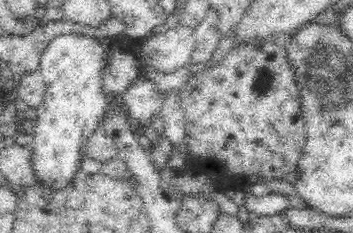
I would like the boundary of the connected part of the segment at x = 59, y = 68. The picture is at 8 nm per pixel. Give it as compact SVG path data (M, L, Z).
M62 33L50 39L42 51L39 72L46 84L44 101L37 107L31 148L35 176L40 184L62 189L80 173L82 156L90 134L101 124L108 98L102 92L108 45L85 33Z

